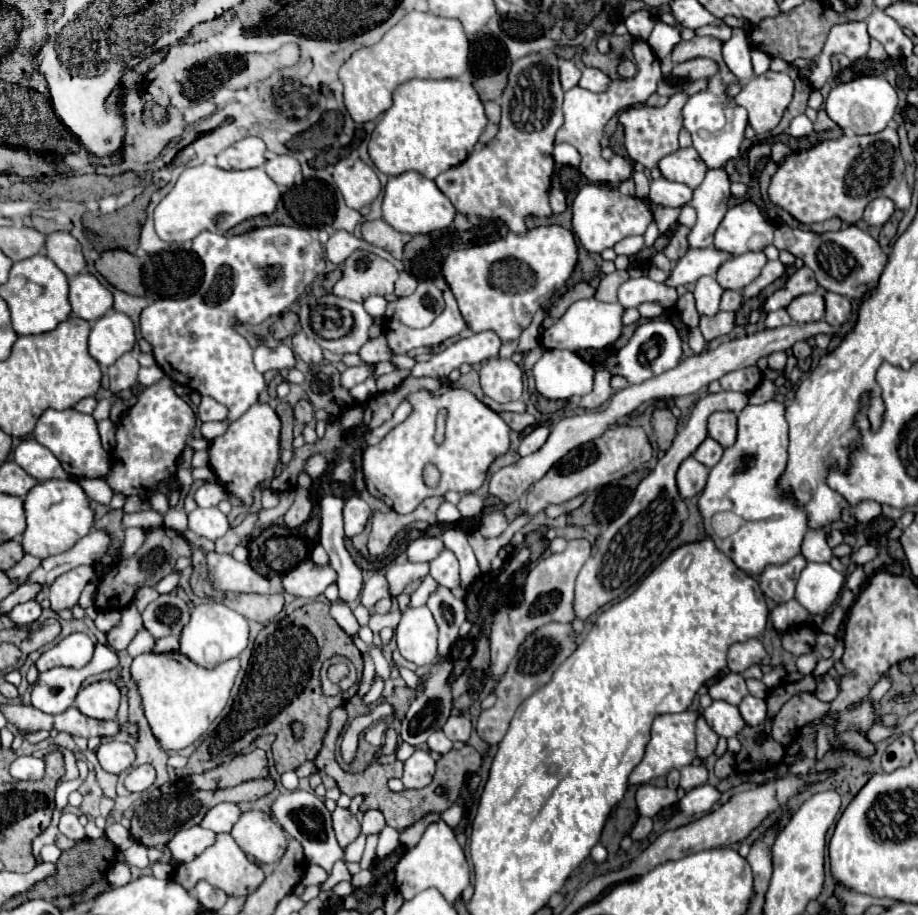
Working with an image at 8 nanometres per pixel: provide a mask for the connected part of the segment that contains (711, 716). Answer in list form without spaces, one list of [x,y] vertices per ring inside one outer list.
[[[715,700],[709,708],[705,708],[703,718],[723,738],[737,736],[737,732],[745,726],[745,722],[739,714],[739,708],[733,704],[727,704],[723,700]]]

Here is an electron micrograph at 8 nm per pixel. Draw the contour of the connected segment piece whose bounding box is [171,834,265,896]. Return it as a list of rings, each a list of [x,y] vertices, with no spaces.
[[[217,834],[215,844],[211,844],[211,848],[205,848],[195,860],[191,860],[187,864],[179,864],[173,870],[171,878],[177,884],[183,884],[183,888],[187,888],[189,892],[195,888],[195,884],[199,880],[205,880],[205,882],[225,890],[229,896],[241,896],[241,894],[251,894],[253,890],[257,890],[257,886],[265,880],[265,874],[257,864],[247,860],[245,852],[237,846],[237,842],[229,834]]]

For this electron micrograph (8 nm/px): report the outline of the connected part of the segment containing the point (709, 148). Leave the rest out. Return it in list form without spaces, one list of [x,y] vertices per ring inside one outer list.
[[[719,76],[709,78],[709,86],[703,92],[697,92],[689,98],[683,108],[683,126],[693,136],[693,146],[699,152],[703,164],[711,168],[721,168],[727,160],[739,154],[739,146],[743,142],[743,132],[747,128],[747,110],[737,106],[733,100],[725,96],[725,84]]]

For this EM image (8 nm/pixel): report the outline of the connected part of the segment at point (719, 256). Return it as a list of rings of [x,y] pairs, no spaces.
[[[703,248],[703,250],[689,250],[671,270],[667,280],[663,284],[677,288],[677,286],[687,286],[695,284],[701,276],[713,276],[717,268],[731,258],[731,254],[721,252],[717,248]]]

